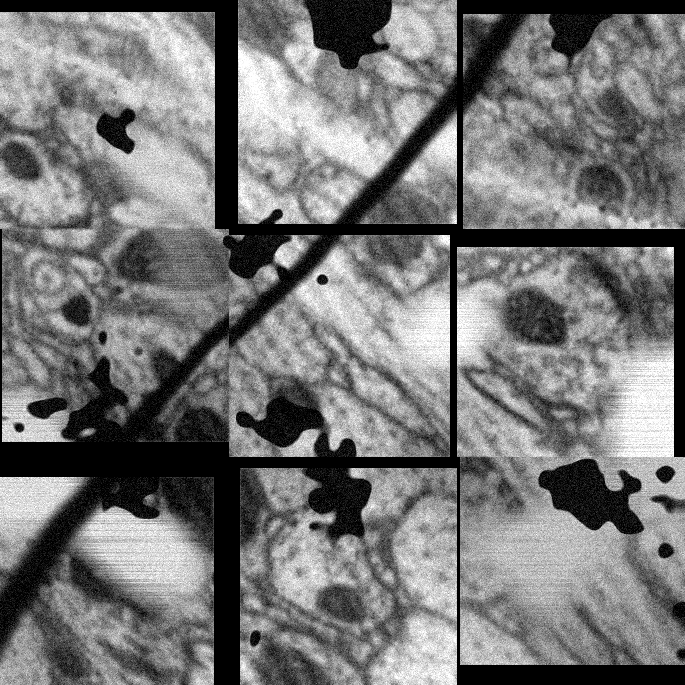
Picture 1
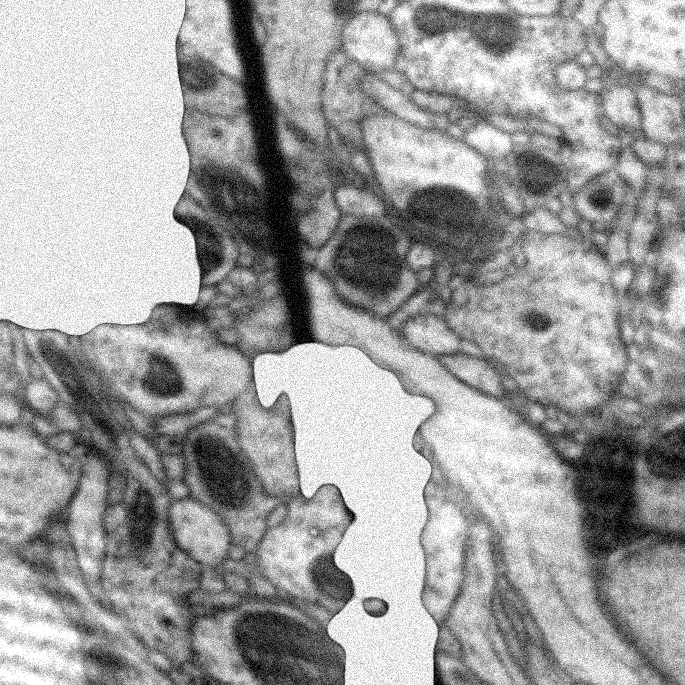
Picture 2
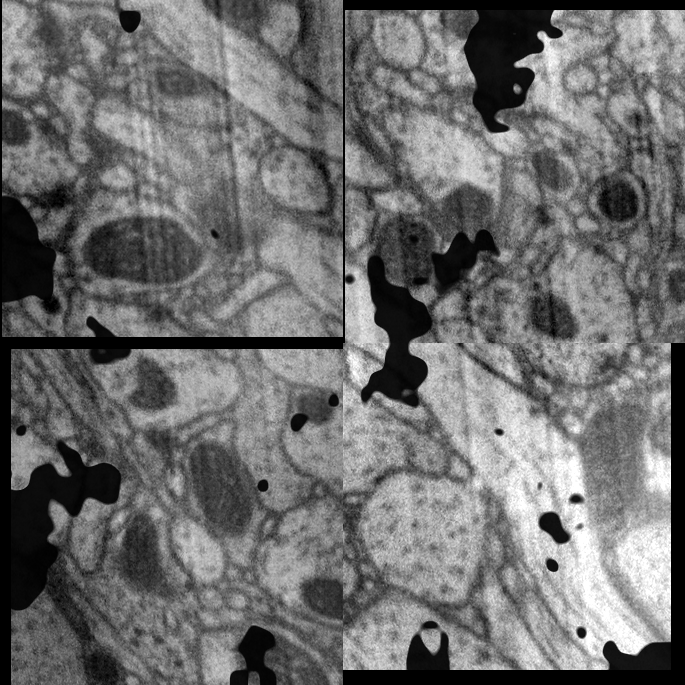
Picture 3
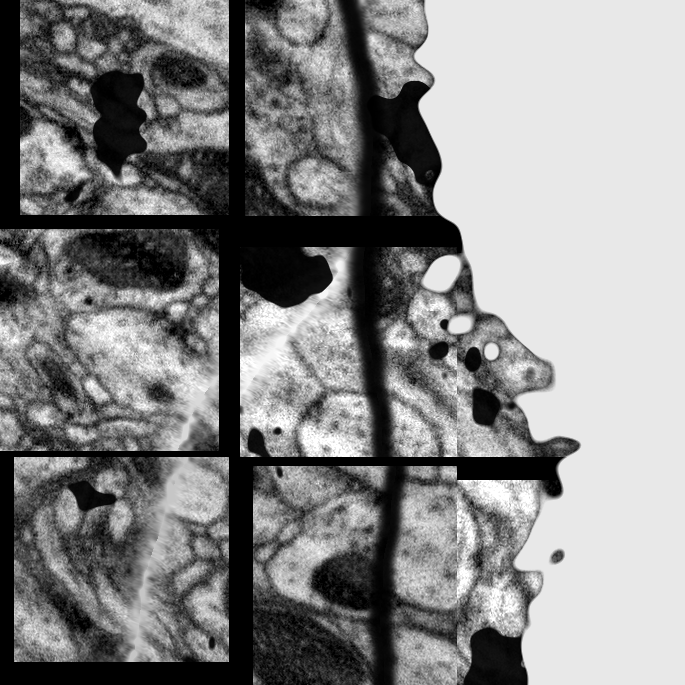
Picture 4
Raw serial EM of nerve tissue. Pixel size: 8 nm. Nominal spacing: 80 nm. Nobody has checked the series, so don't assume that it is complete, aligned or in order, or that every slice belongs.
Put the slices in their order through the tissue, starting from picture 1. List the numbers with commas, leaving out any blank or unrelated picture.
1, 3, 2, 4

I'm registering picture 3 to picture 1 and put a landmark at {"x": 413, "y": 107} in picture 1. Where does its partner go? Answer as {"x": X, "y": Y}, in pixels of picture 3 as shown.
{"x": 396, "y": 108}

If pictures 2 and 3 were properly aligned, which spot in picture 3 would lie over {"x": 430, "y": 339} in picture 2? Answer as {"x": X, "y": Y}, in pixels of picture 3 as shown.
{"x": 459, "y": 341}

